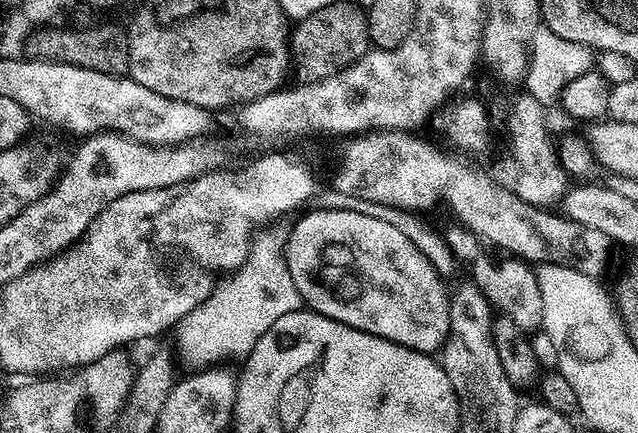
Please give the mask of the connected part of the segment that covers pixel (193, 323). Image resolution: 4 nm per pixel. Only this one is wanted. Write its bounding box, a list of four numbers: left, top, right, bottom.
[174,238,302,369]

